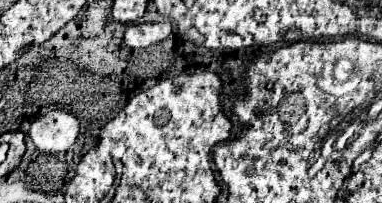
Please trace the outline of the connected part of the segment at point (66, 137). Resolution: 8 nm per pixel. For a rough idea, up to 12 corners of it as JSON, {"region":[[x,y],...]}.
{"region":[[54,109],[34,119],[28,135],[38,151],[74,145],[80,125]]}

